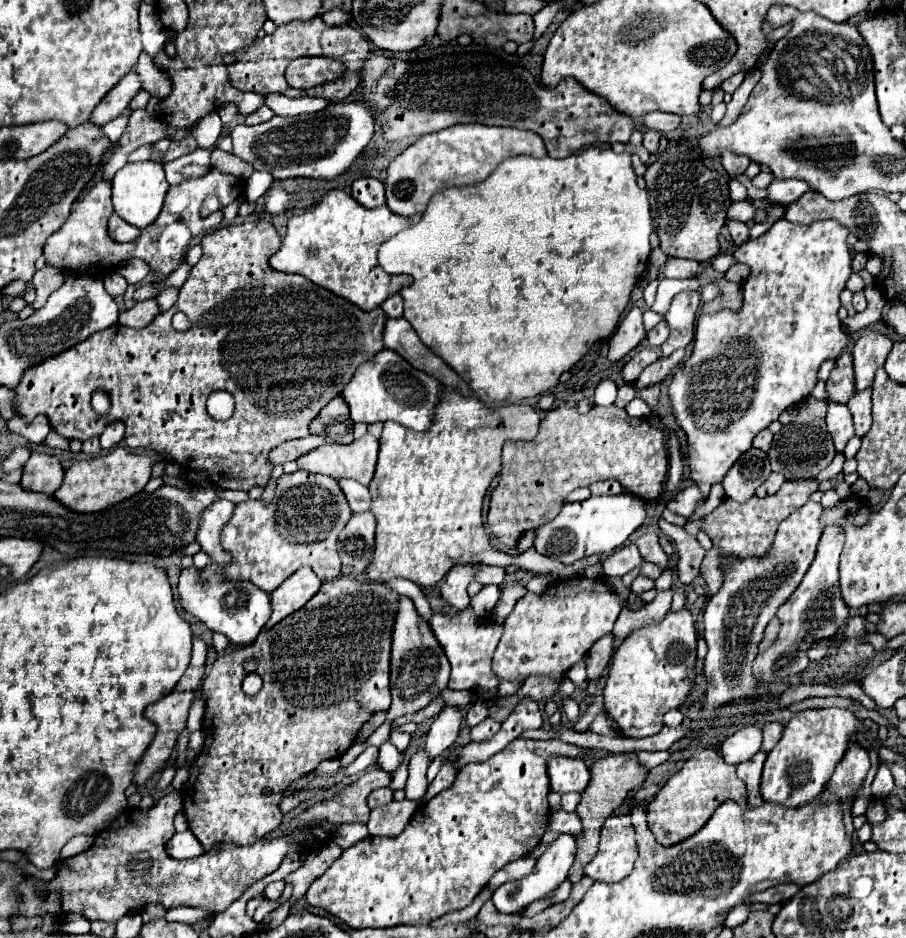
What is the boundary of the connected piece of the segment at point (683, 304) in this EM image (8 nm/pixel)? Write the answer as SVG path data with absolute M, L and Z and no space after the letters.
M680 292L674 296L664 320L670 328L668 340L660 346L662 356L670 356L678 348L686 348L694 334L696 312L700 308L700 294L698 292Z

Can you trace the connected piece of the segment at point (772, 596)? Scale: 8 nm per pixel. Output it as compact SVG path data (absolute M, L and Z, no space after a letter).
M806 502L802 508L794 510L786 520L782 520L770 552L766 552L762 558L722 556L726 562L722 588L704 608L704 640L708 644L708 654L704 660L704 672L708 678L706 710L712 710L728 700L754 700L762 694L758 688L762 682L752 678L752 660L756 658L758 642L762 640L766 624L774 618L778 606L784 604L798 588L814 558L822 534L822 524L818 522L820 514L822 506L816 502Z

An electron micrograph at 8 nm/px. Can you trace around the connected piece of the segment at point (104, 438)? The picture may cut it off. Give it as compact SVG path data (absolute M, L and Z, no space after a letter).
M110 422L106 430L100 436L102 448L112 448L124 440L124 424L122 422Z

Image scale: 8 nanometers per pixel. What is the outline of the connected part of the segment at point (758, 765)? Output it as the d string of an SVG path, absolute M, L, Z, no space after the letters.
M756 752L750 760L738 764L738 778L744 780L748 786L748 804L758 806L762 804L762 794L760 794L760 776L762 776L762 766L766 760L766 752Z

